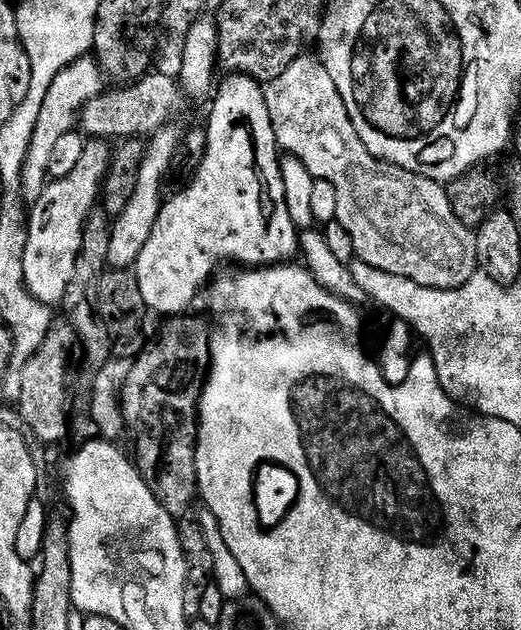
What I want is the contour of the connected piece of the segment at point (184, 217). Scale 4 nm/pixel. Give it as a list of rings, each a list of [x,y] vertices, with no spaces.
[[[231,74],[228,75],[226,79],[227,81],[225,81],[224,84],[222,81],[222,83],[218,85],[217,91],[210,101],[210,104],[212,103],[211,117],[205,121],[207,130],[207,153],[205,154],[205,158],[199,163],[199,169],[197,169],[195,175],[191,177],[187,187],[176,191],[174,195],[172,195],[175,197],[173,197],[172,200],[170,197],[170,199],[164,203],[163,209],[159,212],[157,222],[153,226],[153,234],[149,234],[149,242],[145,242],[145,250],[141,250],[137,262],[133,265],[133,273],[137,278],[137,286],[140,287],[141,295],[144,298],[145,308],[152,313],[153,311],[160,312],[160,317],[163,318],[184,315],[184,313],[190,309],[187,307],[198,298],[199,291],[201,291],[201,296],[204,289],[212,283],[213,277],[216,275],[215,267],[217,267],[218,264],[225,263],[226,260],[232,260],[232,262],[235,263],[232,265],[246,266],[248,269],[252,269],[264,266],[278,266],[294,261],[299,252],[299,237],[301,232],[296,228],[293,220],[290,218],[289,209],[286,206],[285,187],[281,176],[281,149],[279,143],[275,141],[273,122],[269,122],[269,106],[267,105],[267,93],[264,85],[260,83],[260,81],[254,80],[251,76]]]

